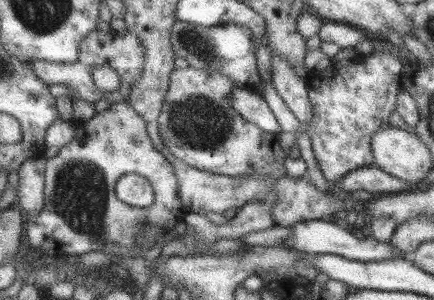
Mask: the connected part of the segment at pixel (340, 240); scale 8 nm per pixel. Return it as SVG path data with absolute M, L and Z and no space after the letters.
M333 219L307 220L290 226L290 228L291 234L289 234L289 237L286 240L279 241L285 241L286 246L300 251L301 254L332 254L358 261L377 261L401 257L399 252L391 246L391 240L383 242L371 236L362 238L359 233L337 226Z

